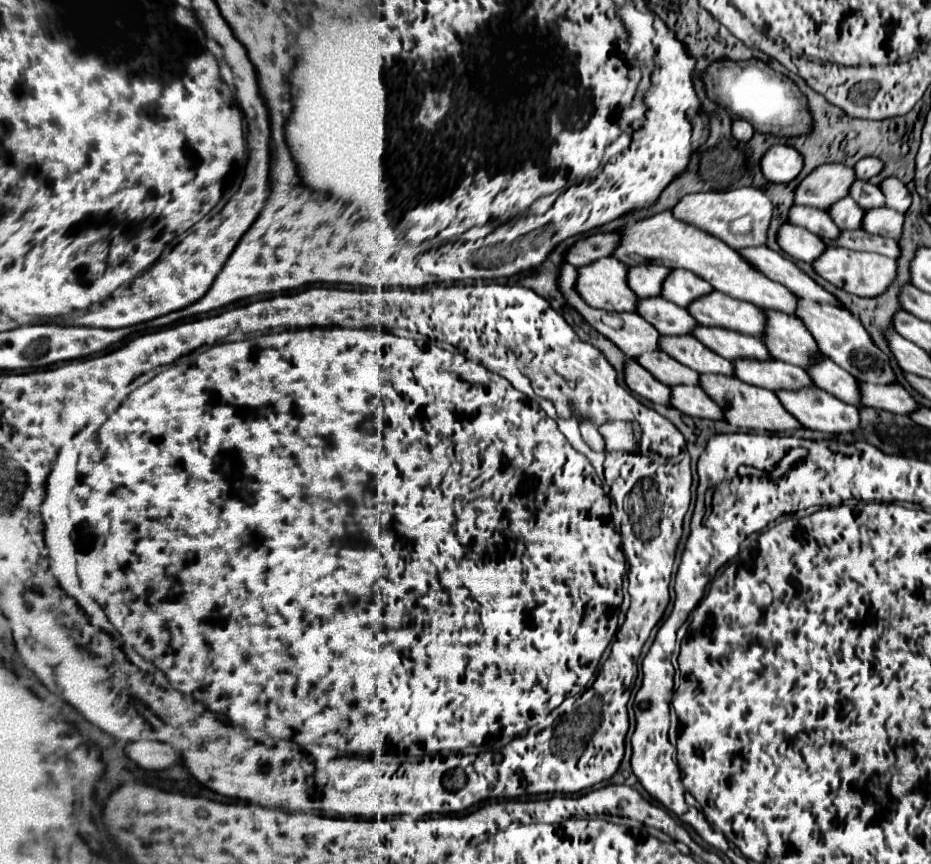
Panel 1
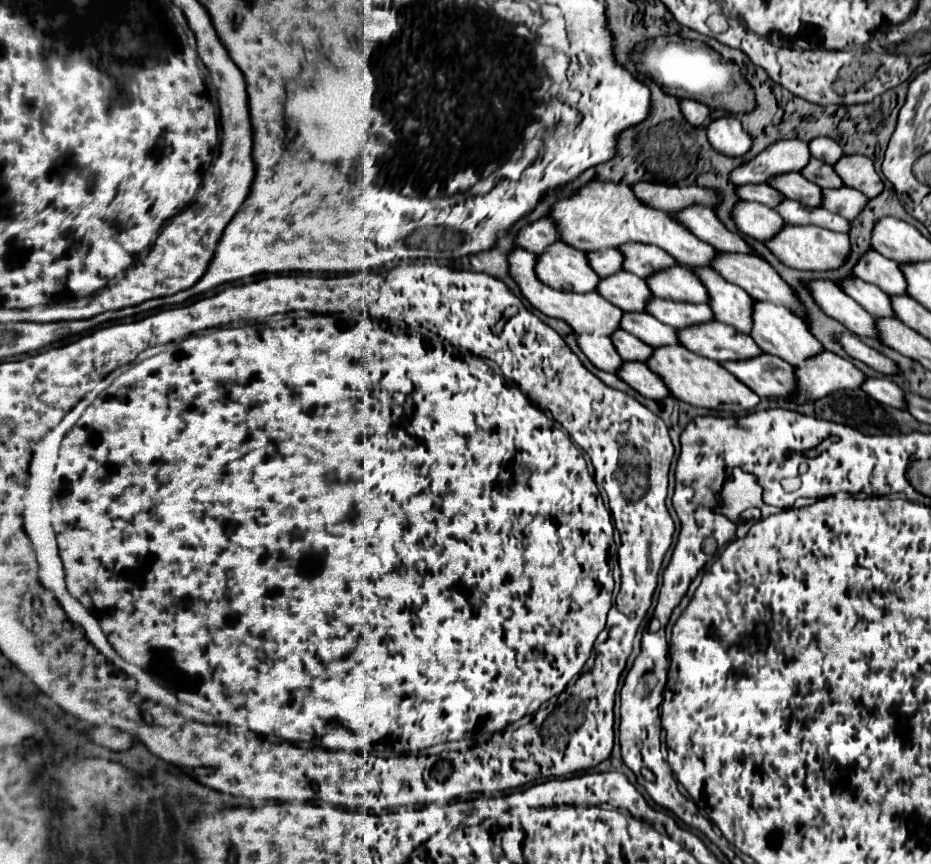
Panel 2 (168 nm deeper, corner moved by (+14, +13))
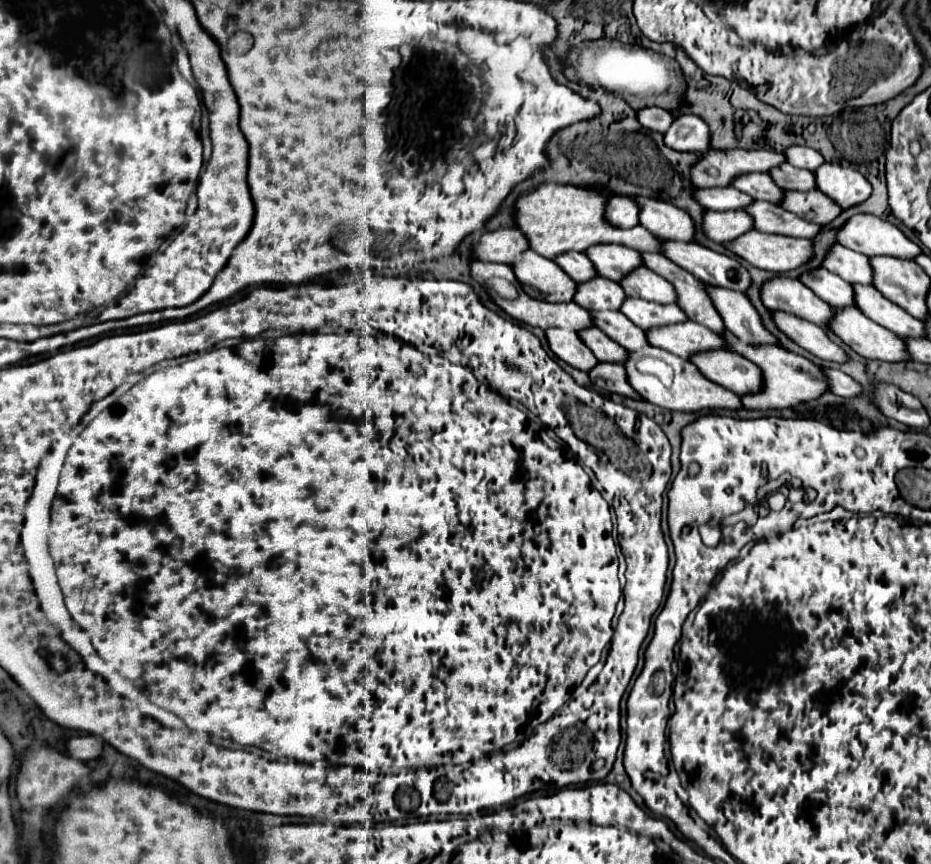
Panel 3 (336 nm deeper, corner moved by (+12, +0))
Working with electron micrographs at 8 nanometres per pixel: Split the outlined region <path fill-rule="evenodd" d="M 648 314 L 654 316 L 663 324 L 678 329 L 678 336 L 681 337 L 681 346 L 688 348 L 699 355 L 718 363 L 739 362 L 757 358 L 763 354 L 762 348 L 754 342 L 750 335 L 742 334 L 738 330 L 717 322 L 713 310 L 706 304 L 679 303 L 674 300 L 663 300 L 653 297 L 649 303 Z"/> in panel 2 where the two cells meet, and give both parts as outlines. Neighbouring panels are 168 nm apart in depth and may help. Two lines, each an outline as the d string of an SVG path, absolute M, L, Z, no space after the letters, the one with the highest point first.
M653 297L649 303L648 314L663 324L679 330L716 321L713 310L706 304L679 303Z
M706 322L706 324L678 329L681 346L718 363L739 362L757 358L763 354L762 348L754 342L750 335L722 322Z

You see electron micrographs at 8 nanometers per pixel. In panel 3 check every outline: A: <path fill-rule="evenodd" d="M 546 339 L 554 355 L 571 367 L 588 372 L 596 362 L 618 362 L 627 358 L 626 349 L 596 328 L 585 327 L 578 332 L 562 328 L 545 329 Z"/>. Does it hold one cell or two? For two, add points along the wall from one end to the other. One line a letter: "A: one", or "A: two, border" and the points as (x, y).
A: two, border (577, 332), (576, 335), (598, 361)

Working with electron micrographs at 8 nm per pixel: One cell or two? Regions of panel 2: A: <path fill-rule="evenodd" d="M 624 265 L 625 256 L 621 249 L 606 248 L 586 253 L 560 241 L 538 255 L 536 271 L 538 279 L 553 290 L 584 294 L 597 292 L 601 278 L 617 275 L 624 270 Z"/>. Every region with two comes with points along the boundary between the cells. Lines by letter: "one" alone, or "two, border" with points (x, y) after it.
A: two, border (587, 253), (589, 263), (601, 277)

